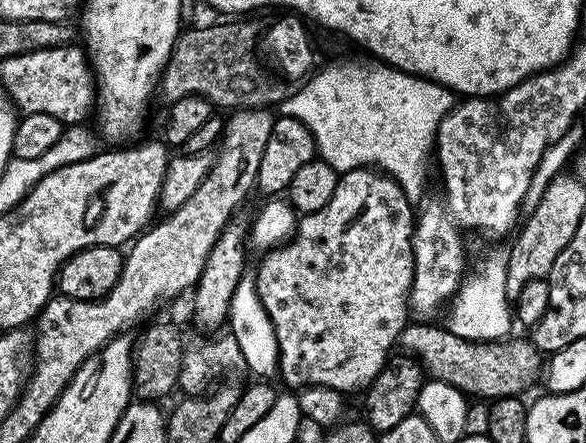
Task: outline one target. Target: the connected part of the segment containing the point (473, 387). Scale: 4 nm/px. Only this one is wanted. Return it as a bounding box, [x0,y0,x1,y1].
[399,322,544,400]

